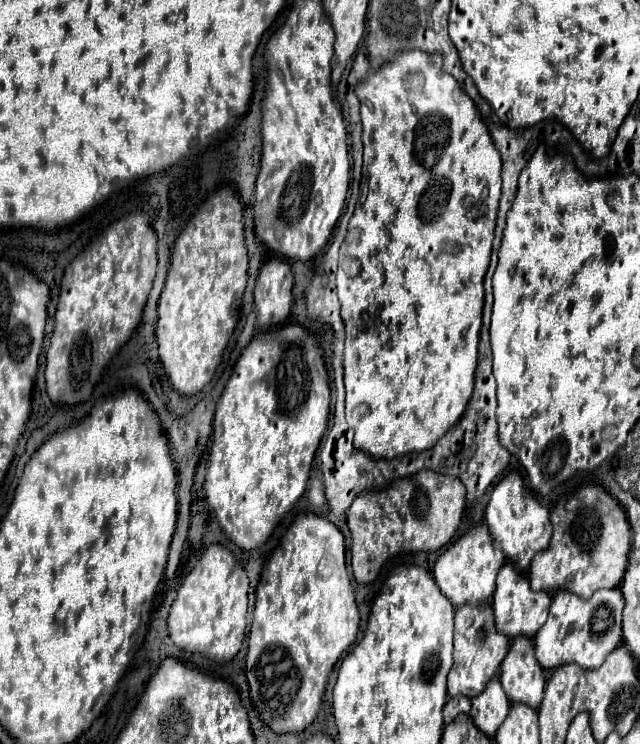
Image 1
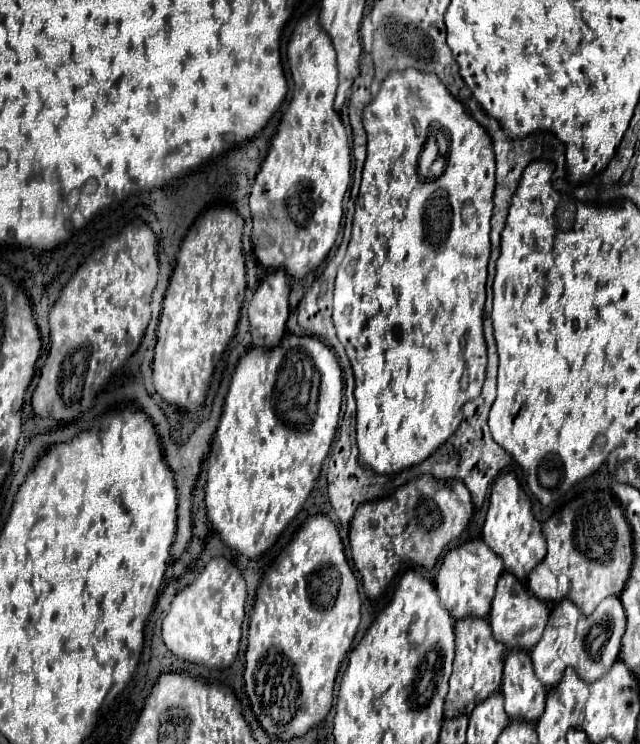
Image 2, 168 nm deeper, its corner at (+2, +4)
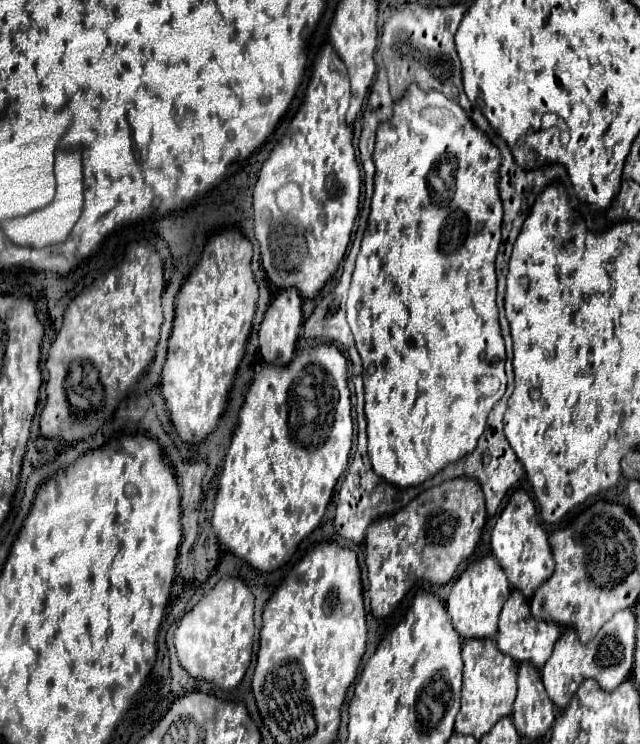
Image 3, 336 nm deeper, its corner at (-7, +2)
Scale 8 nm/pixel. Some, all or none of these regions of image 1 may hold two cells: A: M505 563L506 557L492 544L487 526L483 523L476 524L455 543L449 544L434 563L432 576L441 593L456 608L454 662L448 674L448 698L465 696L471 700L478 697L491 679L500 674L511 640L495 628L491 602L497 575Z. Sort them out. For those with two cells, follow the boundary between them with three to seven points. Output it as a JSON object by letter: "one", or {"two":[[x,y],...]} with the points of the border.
{"A":{"two":[[490,604],[462,604],[456,608]]}}

